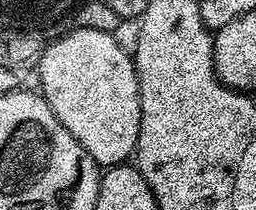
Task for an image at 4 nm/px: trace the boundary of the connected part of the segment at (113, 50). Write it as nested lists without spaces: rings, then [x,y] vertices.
[[[76,28],[50,41],[37,65],[38,87],[53,114],[100,166],[130,161],[141,130],[135,61],[115,39],[110,32]]]

